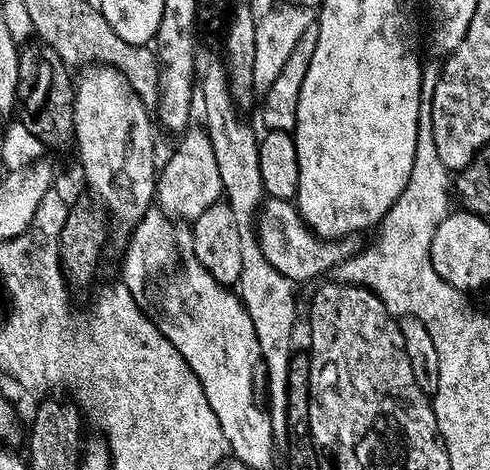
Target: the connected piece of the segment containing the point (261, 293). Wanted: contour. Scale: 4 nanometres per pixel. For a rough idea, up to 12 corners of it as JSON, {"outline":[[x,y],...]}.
{"outline":[[195,57],[197,103],[241,241],[239,300],[287,430],[295,291],[261,253],[259,139],[224,60]]}

